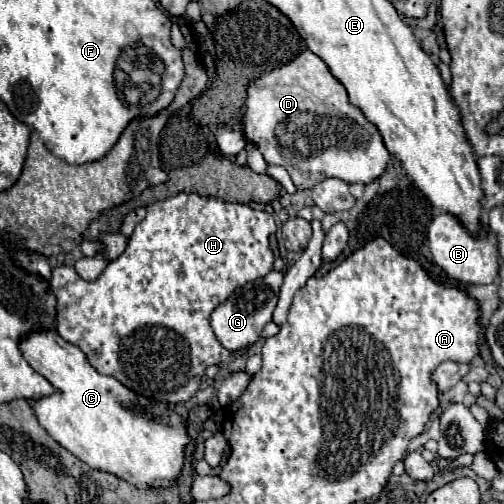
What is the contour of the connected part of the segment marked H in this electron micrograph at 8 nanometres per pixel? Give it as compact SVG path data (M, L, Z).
M178 194L178 196L172 196L172 198L166 198L166 200L160 200L160 202L154 202L154 204L148 204L146 206L146 218L134 228L130 240L128 240L128 246L124 250L124 254L112 262L108 262L108 266L104 268L104 272L100 274L98 280L94 282L86 282L82 280L76 270L72 266L58 266L52 270L52 278L50 278L50 288L52 292L56 294L58 298L58 334L66 340L66 342L72 342L74 346L78 346L88 362L100 372L100 374L106 374L106 376L114 376L116 380L120 380L126 388L134 390L136 394L142 394L146 398L154 398L154 400L162 400L162 402L168 402L168 404L178 404L178 402L188 402L196 390L200 388L200 380L204 376L204 370L210 366L210 364L222 364L230 358L230 352L218 342L218 338L214 336L214 330L210 326L210 314L212 310L226 302L228 296L238 288L238 286L244 286L246 282L250 280L256 280L256 278L262 278L266 276L268 272L272 272L272 264L274 264L274 254L272 254L272 248L270 248L270 234L276 232L276 222L274 222L274 216L268 214L268 212L262 212L262 210L254 210L250 208L248 204L236 204L236 202L226 202L226 200L220 200L220 198L204 198L200 194Z

